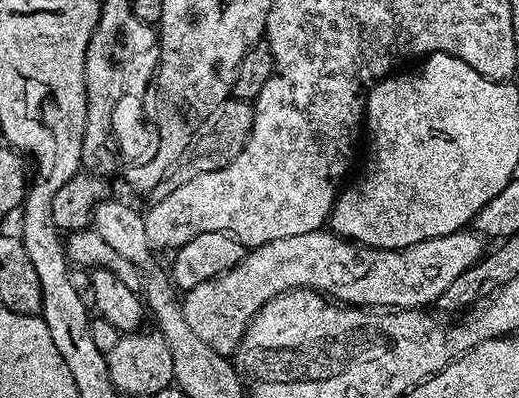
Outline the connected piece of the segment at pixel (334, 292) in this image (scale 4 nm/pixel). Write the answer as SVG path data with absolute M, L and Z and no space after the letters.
M318 230L315 232L308 232L307 234L295 234L295 238L275 238L275 242L267 242L261 244L259 247L246 251L245 256L235 265L229 272L223 273L215 280L208 280L199 286L192 288L190 292L184 293L181 301L181 309L187 318L191 330L195 330L195 334L199 334L199 338L203 338L203 342L207 342L207 346L211 346L223 357L229 358L236 353L237 347L241 345L241 339L245 333L245 327L248 326L253 315L262 308L265 303L271 298L275 298L281 292L290 292L293 288L311 288L315 292L322 293L330 298L336 298L340 303L352 304L373 310L400 310L403 308L416 308L418 310L424 309L425 304L432 305L443 294L443 290L447 290L447 286L451 286L451 282L455 282L455 278L459 278L459 274L463 274L465 268L470 268L472 264L476 264L481 259L483 253L486 251L486 241L480 235L474 234L469 230L462 230L460 232L452 232L443 238L431 238L427 242L419 242L410 248L396 248L395 250L383 250L382 248L364 248L362 244L355 244L351 240L344 240L332 230Z

